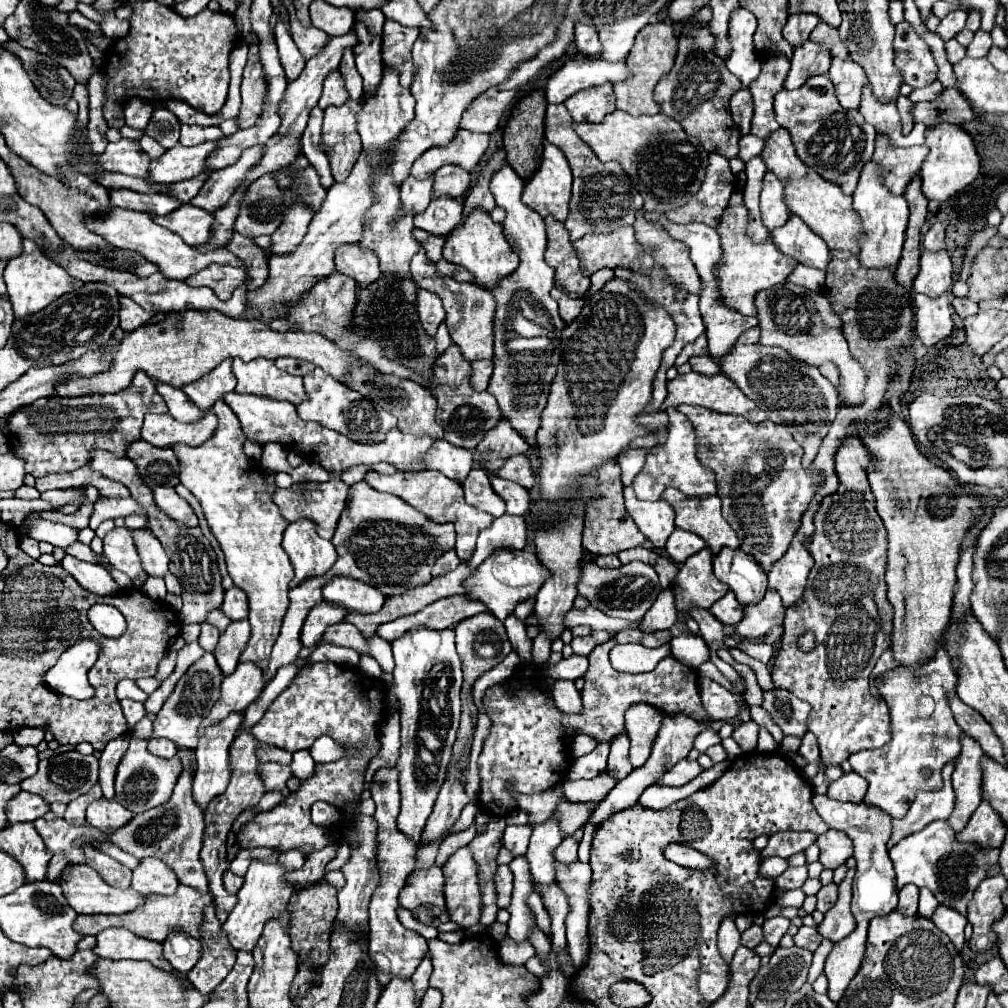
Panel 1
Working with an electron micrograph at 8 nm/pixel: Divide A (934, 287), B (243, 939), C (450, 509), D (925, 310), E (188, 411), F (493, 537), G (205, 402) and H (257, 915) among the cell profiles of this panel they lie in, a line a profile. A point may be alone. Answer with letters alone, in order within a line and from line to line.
A
B H
C
D
E
F
G

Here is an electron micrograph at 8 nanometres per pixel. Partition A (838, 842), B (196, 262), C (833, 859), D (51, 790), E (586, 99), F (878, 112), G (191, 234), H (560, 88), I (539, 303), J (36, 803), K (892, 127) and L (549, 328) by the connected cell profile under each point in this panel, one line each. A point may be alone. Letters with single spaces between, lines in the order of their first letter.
A C
B
D
E
F K
G
H
I L
J

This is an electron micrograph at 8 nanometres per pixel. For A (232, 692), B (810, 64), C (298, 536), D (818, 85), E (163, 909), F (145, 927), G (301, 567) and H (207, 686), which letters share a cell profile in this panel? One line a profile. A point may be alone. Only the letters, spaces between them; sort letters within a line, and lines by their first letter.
A
B
C G
D
E F
H

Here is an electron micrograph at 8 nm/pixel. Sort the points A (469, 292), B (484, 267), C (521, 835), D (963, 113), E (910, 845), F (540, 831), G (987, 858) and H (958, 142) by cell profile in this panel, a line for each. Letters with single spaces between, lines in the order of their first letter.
A
B
C
D
E G
F
H

